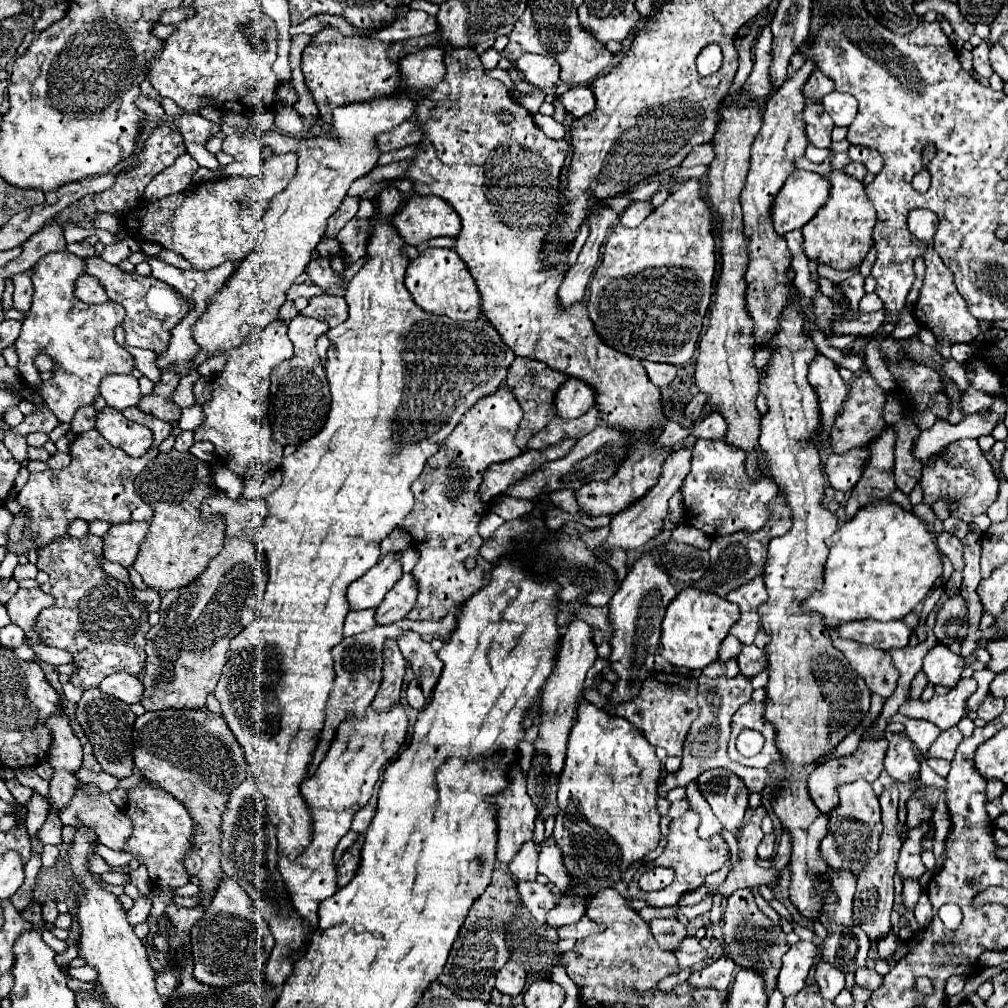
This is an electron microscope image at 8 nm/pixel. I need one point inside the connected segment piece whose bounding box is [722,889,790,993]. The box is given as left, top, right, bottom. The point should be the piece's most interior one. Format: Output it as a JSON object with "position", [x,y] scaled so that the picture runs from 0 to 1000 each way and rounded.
{"position":[745,933]}

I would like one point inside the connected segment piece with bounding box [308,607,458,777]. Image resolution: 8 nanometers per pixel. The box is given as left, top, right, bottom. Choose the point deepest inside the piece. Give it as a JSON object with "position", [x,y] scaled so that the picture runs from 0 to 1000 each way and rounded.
{"position":[355,655]}

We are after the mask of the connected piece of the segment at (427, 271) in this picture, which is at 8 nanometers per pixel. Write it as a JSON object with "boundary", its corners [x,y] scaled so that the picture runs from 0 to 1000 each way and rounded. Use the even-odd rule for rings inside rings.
{"boundary":[[[421,247],[403,267],[403,285],[415,305],[431,313],[442,313],[450,318],[470,318],[476,314],[476,291],[462,261],[450,247]]]}

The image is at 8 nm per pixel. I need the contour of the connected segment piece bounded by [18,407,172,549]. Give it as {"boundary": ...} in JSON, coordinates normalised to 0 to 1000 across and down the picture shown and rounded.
{"boundary":[[[127,404],[121,410],[129,418],[145,422],[153,430],[153,441],[141,453],[133,455],[123,447],[117,447],[95,426],[83,428],[75,432],[75,436],[69,439],[69,451],[71,451],[69,463],[60,467],[48,465],[44,469],[32,469],[26,481],[20,485],[18,499],[28,505],[30,519],[26,521],[26,527],[32,533],[36,545],[46,543],[46,539],[54,535],[65,535],[67,521],[73,515],[83,515],[83,517],[101,515],[107,517],[109,521],[129,519],[129,517],[145,517],[145,519],[151,517],[153,505],[135,491],[133,475],[143,465],[143,461],[149,455],[153,455],[153,451],[157,449],[157,441],[171,430],[171,420],[161,420],[151,412],[137,408],[137,404]]]}

